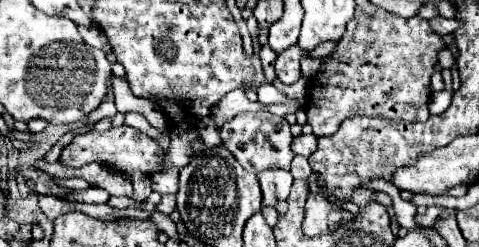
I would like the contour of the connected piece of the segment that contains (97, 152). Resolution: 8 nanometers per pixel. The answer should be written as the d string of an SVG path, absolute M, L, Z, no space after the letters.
M130 125L112 127L104 133L90 131L90 133L84 133L84 135L76 135L72 139L72 143L62 149L62 155L60 155L60 161L68 167L82 167L86 163L98 161L98 163L104 163L104 165L108 165L116 171L122 171L122 173L130 173L134 169L140 169L140 171L146 171L146 173L162 171L162 159L164 159L164 151L158 145L158 141L148 137L146 133L130 127Z

